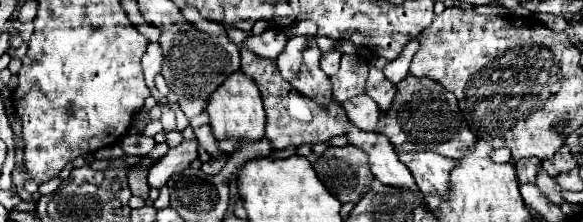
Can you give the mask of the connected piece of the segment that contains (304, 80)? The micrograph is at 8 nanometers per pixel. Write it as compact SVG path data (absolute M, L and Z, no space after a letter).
M294 36L276 62L282 78L290 82L294 90L316 100L318 108L326 108L332 100L332 82L320 70L320 56L322 52L316 46L316 38Z

